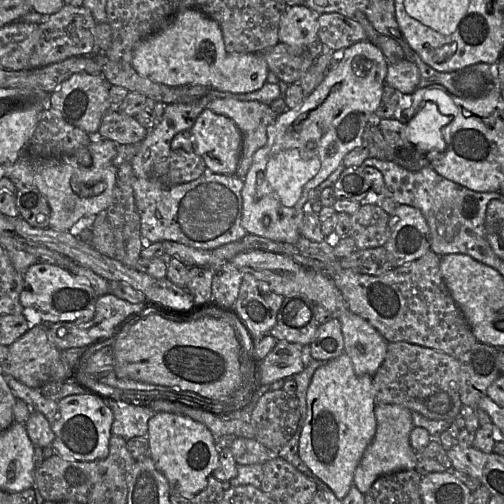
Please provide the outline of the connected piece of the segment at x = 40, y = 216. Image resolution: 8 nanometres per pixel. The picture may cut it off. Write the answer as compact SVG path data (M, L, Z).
M22 187L15 193L20 217L31 227L49 227L50 208L45 196L36 187Z

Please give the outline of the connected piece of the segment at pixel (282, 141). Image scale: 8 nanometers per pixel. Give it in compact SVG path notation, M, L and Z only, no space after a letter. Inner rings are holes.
M372 41L357 42L341 52L337 65L329 70L319 86L295 108L277 116L267 128L267 143L253 156L241 191L242 226L249 233L273 241L296 243L301 223L311 210L315 189L342 163L351 150L363 144L363 133L382 104L388 62Z

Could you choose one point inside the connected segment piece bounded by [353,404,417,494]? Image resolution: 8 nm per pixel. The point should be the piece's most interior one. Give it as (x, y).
(390, 451)

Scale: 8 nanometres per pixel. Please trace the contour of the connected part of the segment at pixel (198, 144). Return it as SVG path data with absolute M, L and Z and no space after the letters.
M204 109L189 130L193 152L214 174L234 175L241 156L243 135L235 122Z

